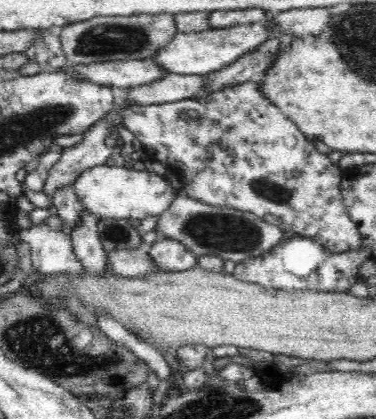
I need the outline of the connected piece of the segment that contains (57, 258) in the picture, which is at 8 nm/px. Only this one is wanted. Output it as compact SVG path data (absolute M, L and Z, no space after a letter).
M46 220L30 229L17 229L20 239L31 246L33 265L43 275L83 273L84 267L75 255L69 234L51 227Z

